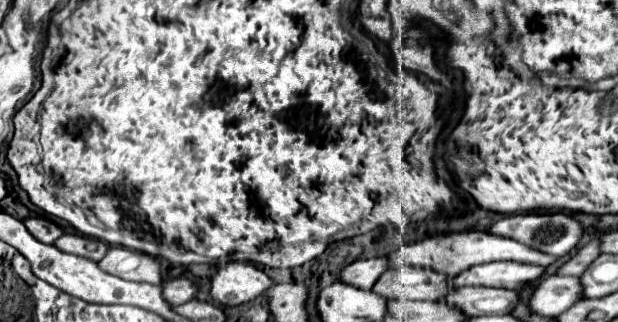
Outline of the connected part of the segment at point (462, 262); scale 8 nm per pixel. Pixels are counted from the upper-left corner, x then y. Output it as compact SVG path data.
M464 231L464 233L434 235L434 237L426 237L418 243L402 245L398 251L388 255L388 261L390 261L392 269L406 263L406 265L414 265L414 267L432 267L434 271L440 271L448 277L454 277L454 275L458 275L458 273L462 273L474 265L490 263L490 261L518 261L518 263L532 263L532 265L548 267L550 263L556 261L556 257L540 253L540 251L532 251L530 247L526 247L514 239L496 237L496 235L490 235L486 231Z

